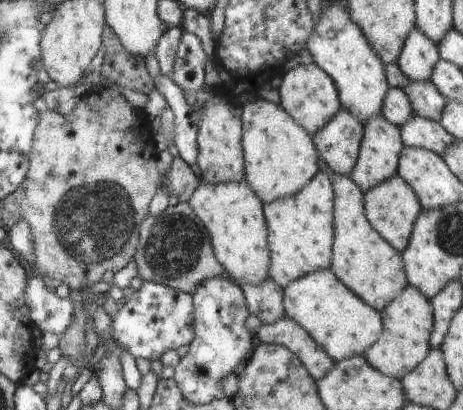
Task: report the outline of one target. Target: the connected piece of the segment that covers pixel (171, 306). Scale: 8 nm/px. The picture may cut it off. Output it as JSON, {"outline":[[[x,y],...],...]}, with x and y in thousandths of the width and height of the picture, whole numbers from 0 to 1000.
{"outline":[[[309,685],[307,700],[289,707],[289,720],[268,734],[240,778],[246,844],[272,846],[285,871],[309,871],[320,880],[337,880],[359,856],[380,856],[393,841],[406,841],[421,820],[415,717],[348,690]]]}

